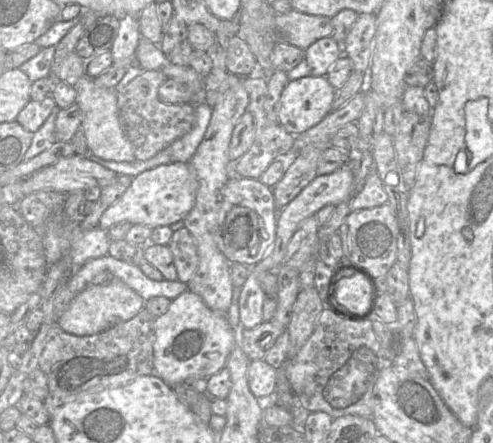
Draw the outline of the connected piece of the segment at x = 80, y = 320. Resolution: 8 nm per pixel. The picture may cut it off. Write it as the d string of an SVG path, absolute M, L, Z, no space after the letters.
M114 277L107 284L89 285L76 294L69 308L57 319L57 324L69 334L94 335L132 319L144 308L144 304L145 300L138 293L121 279Z

